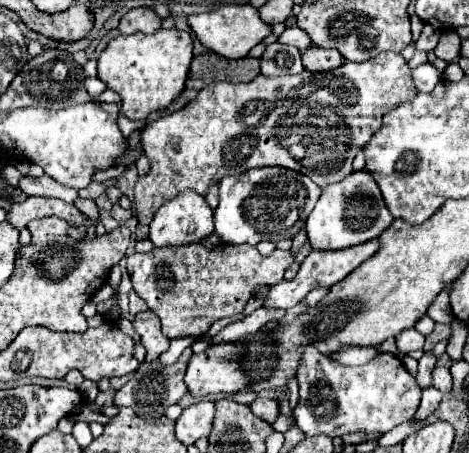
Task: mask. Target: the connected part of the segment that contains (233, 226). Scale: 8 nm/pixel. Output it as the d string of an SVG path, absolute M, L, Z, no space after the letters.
M260 167L244 171L242 175L234 177L226 175L220 181L218 207L214 209L214 233L220 237L220 243L230 243L230 245L240 245L240 243L258 245L260 241L278 243L282 239L292 239L304 227L318 197L320 197L320 187L310 177L284 167Z

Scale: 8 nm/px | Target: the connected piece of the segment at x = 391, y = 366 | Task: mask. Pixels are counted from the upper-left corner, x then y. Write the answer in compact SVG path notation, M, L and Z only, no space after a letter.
M306 345L296 377L300 399L294 421L308 437L318 433L336 437L358 431L390 431L414 417L422 395L404 363L392 353L380 353L362 367L342 367L316 347Z

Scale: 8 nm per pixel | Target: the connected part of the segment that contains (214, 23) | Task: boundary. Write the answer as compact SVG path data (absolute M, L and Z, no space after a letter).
M222 5L210 13L188 15L188 25L206 49L228 59L246 57L254 45L258 45L266 35L270 35L270 25L262 23L258 9L252 5Z

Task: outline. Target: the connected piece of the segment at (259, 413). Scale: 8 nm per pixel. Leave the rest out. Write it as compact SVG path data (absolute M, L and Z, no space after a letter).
M258 397L258 399L254 399L248 407L250 407L250 411L252 411L256 417L264 419L266 423L274 423L276 417L278 417L278 403L272 401L272 399L262 399L262 397Z

